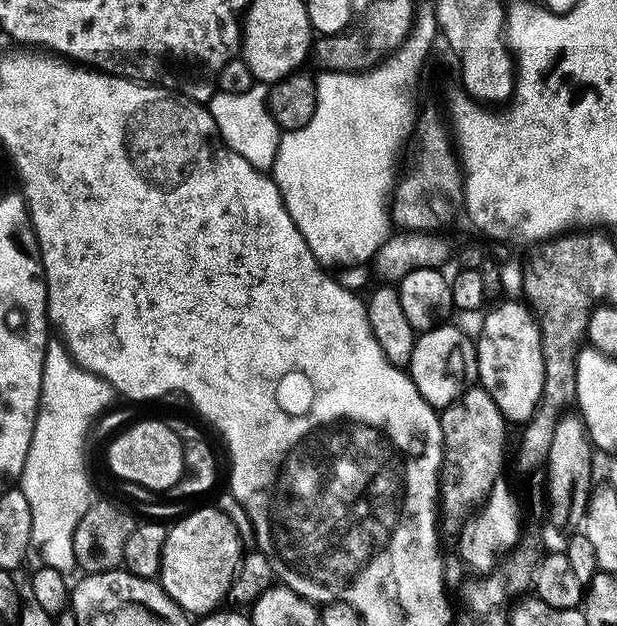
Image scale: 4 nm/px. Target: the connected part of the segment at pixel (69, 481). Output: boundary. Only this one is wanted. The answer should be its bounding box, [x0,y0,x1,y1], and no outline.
[17,340,116,575]

